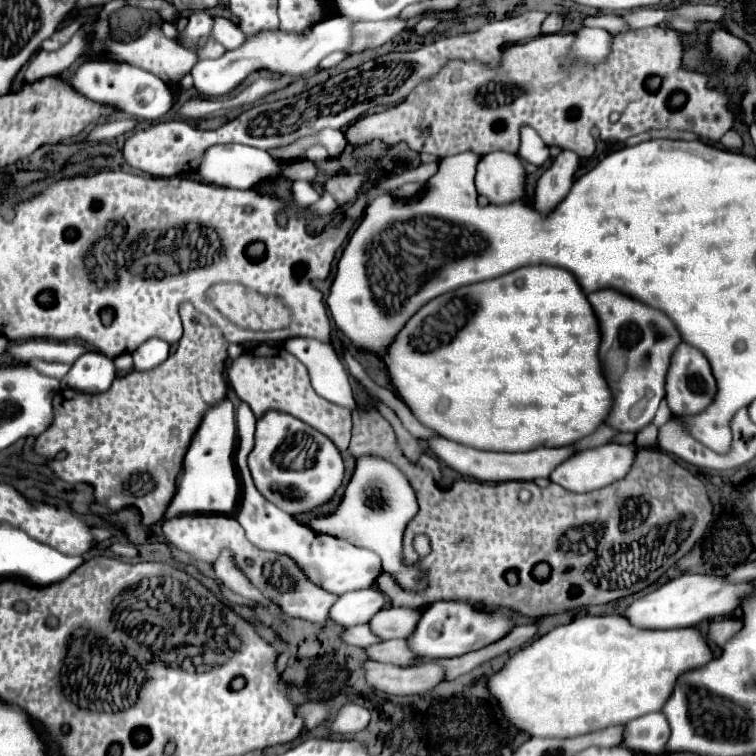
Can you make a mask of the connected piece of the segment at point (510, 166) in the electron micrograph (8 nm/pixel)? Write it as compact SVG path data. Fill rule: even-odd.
M505 151L483 155L477 163L475 187L497 205L521 199L525 189L525 171L517 155Z

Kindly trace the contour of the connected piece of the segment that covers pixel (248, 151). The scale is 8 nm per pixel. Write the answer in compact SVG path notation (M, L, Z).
M213 145L203 153L203 161L199 163L197 175L209 183L209 185L221 185L221 187L231 187L231 189L251 189L253 185L257 185L263 179L269 177L277 177L283 175L289 181L311 181L315 177L317 171L341 171L341 169L351 169L353 165L353 155L351 153L343 153L339 159L335 161L321 161L321 163L311 163L311 161L299 161L295 165L287 165L281 167L277 165L265 151L261 149L253 149L253 147L245 147L245 145Z

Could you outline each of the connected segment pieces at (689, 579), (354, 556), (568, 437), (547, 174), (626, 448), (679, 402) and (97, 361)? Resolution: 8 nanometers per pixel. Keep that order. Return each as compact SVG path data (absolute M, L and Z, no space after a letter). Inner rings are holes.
M681 575L661 585L659 589L639 597L635 603L627 607L623 617L631 621L631 625L641 629L673 629L673 627L691 627L703 619L715 619L719 615L731 613L741 605L743 597L749 593L749 583L731 585L721 577L713 575Z
M247 509L247 517L237 517L237 521L243 521L243 529L247 529L247 539L265 551L275 551L291 557L303 573L307 573L307 579L321 589L327 589L329 593L341 595L347 591L367 589L375 583L375 577L381 571L381 561L373 551L355 547L343 539L335 539L331 535L315 533L313 529L301 525L295 517L289 517L281 509Z
M529 265L521 267L517 271L511 271L507 275L501 275L493 281L481 281L473 285L465 285L457 291L445 293L441 297L435 297L427 305L423 305L407 323L405 327L395 335L393 343L385 349L381 355L381 361L387 367L389 373L389 383L395 389L397 399L401 399L413 417L433 429L437 435L457 441L461 445L473 447L473 449L487 449L487 451L531 451L537 447L565 447L571 445L573 441L593 433L607 417L607 411L611 407L611 393L607 389L607 383L601 373L599 357L599 327L597 319L593 315L593 309L577 285L575 277L559 267L549 267L549 265Z
M561 151L551 167L543 171L535 189L535 207L541 213L555 209L555 205L569 193L577 165L579 157L573 151Z
M607 443L607 445L599 445L593 449L583 449L577 451L575 455L571 455L569 459L565 459L561 465L555 467L555 471L549 475L549 479L573 493L587 493L587 491L595 491L601 487L607 487L619 479L623 479L631 465L635 463L635 455L637 455L639 445L637 443L629 443L629 445L619 445L619 443Z
M679 343L673 351L671 365L665 379L665 399L669 403L669 409L673 415L695 415L703 411L715 395L715 379L711 375L711 367L701 351L687 343Z
M87 351L71 365L71 371L61 379L61 387L83 393L103 393L111 387L115 377L117 369L109 357L99 351Z

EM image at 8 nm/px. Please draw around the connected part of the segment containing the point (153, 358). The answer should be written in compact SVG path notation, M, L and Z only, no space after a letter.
M151 339L145 341L135 353L133 353L133 369L147 371L157 365L161 365L169 357L169 343L163 339Z

